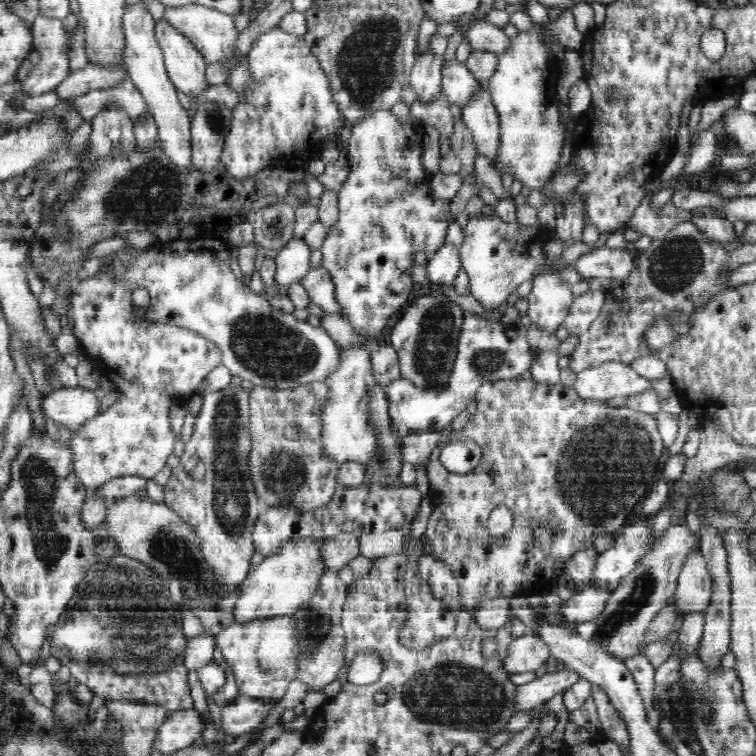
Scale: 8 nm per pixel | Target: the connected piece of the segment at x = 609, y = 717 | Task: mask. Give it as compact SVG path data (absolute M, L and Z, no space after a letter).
M597 685L592 686L591 696L594 699L596 709L598 709L598 719L602 723L602 729L610 740L618 743L618 746L624 747L629 751L630 737L626 731L626 723L620 717L620 713L610 705L610 700L604 690Z

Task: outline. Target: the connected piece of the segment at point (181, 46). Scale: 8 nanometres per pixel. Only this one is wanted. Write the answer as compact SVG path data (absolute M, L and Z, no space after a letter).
M162 19L155 22L155 37L163 52L165 69L177 90L191 98L204 92L209 87L205 78L208 64L193 42Z

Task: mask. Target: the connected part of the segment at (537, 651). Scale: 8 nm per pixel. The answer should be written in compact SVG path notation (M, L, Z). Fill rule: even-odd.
M531 631L515 638L508 646L504 669L511 674L536 672L551 657L547 644Z

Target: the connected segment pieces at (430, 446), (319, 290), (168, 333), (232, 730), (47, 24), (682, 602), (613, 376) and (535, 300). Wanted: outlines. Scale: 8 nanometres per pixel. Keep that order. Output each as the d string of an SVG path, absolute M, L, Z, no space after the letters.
M412 432L402 441L402 460L418 466L428 466L430 454L438 446L441 433L439 432Z
M317 267L311 270L299 281L308 291L310 300L326 313L338 313L341 308L336 300L336 286L326 268Z
M96 273L94 278L80 280L80 282L76 284L74 293L70 298L70 307L67 310L67 318L70 322L70 327L80 347L84 348L90 356L94 357L92 358L92 363L95 367L104 370L105 376L109 376L109 380L114 380L114 382L118 384L117 388L120 388L120 390L118 390L118 392L120 392L120 400L118 400L114 406L109 406L107 410L99 413L98 416L87 420L78 431L73 432L71 437L70 450L72 452L72 457L74 457L74 472L87 489L97 489L105 482L121 476L136 475L145 479L154 478L154 476L166 466L166 459L172 454L174 442L176 442L176 438L174 438L174 434L172 434L172 430L170 430L170 420L168 420L168 410L170 410L170 406L172 406L172 404L182 404L182 402L191 400L192 392L202 384L206 375L213 368L216 368L216 366L223 365L223 354L211 340L204 335L200 335L193 330L188 330L186 327L174 326L173 323L149 322L147 316L142 316L142 318L134 320L134 316L132 316L134 306L132 306L132 300L130 300L130 298L132 298L132 291L130 291L130 288L126 288L126 284L124 284L122 280L120 284L118 284L118 282L114 280L114 276L100 276L100 274Z
M243 695L221 707L221 729L235 738L257 731L275 708L272 702L262 702Z
M72 13L64 19L39 17L31 26L33 34L33 48L36 54L39 54L39 60L34 69L24 72L19 80L21 83L20 92L24 96L36 96L48 91L54 91L54 88L62 82L71 72L69 69L69 60L67 52L69 51L69 40L78 26L82 22L79 16Z
M700 549L688 553L680 569L674 596L674 605L681 616L704 613L713 597L712 579L706 559Z
M618 361L582 370L577 374L573 387L580 398L601 401L610 401L616 396L628 397L652 389L649 379Z
M540 274L534 279L532 291L527 300L529 302L528 316L532 325L546 332L556 333L564 324L575 300L571 284L558 274Z

